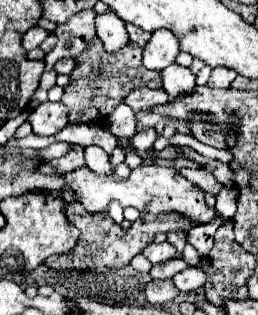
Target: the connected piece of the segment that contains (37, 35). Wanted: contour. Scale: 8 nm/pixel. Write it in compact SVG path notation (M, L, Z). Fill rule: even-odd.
M32 26L26 34L24 34L24 38L22 38L22 46L26 48L26 50L34 50L34 48L38 48L40 44L42 44L42 40L48 36L48 32L44 30L44 28L40 28L40 26Z

